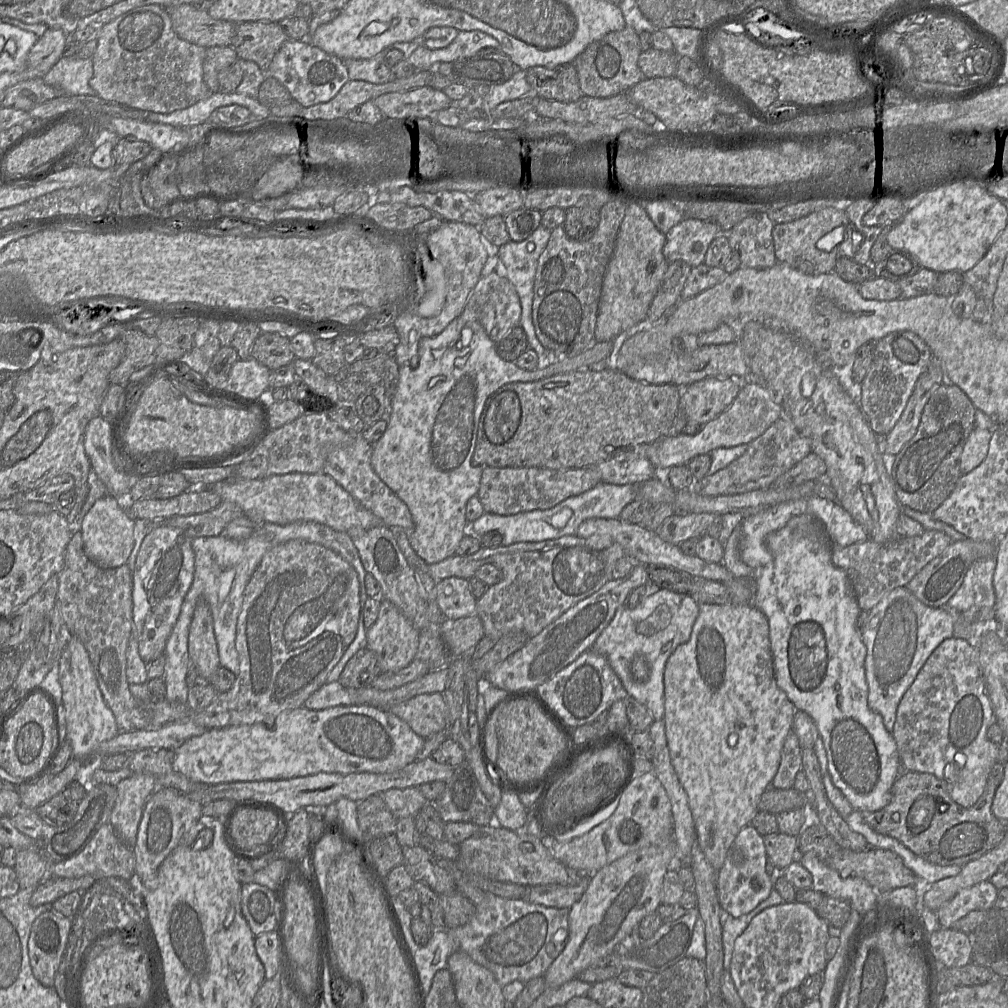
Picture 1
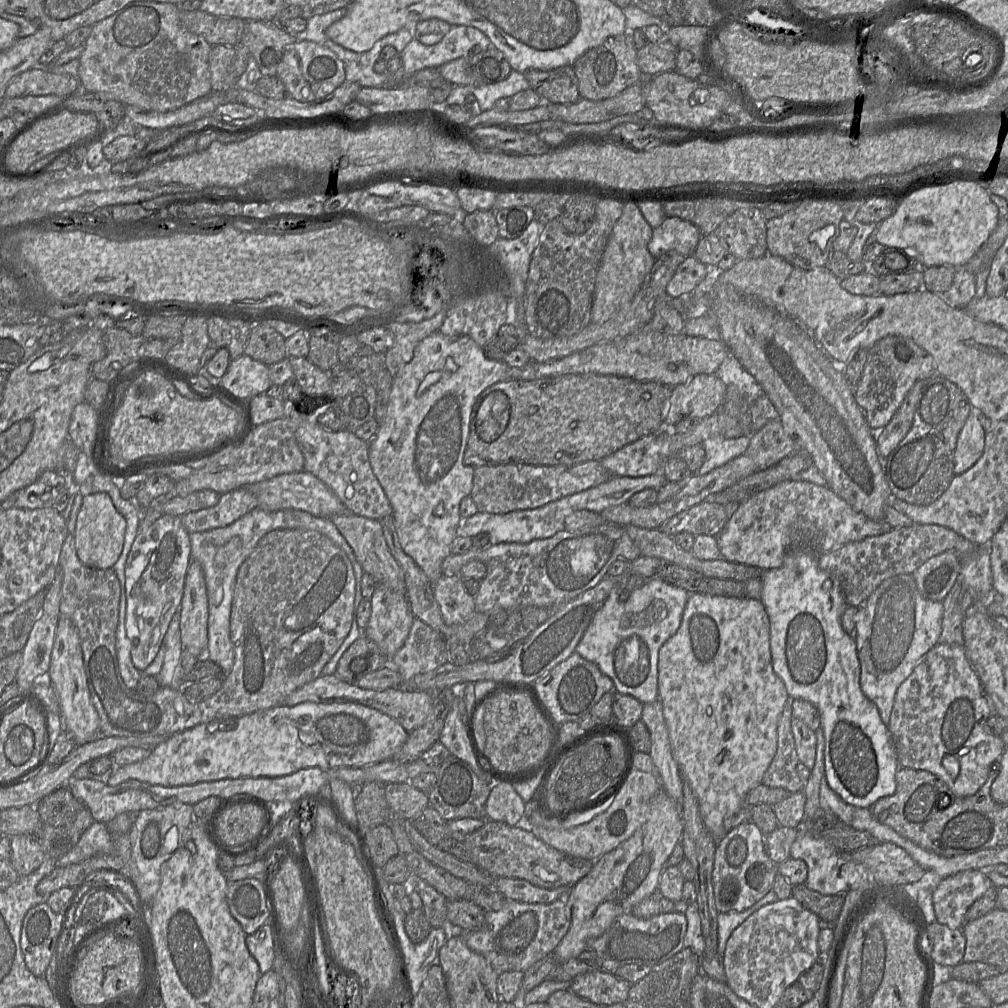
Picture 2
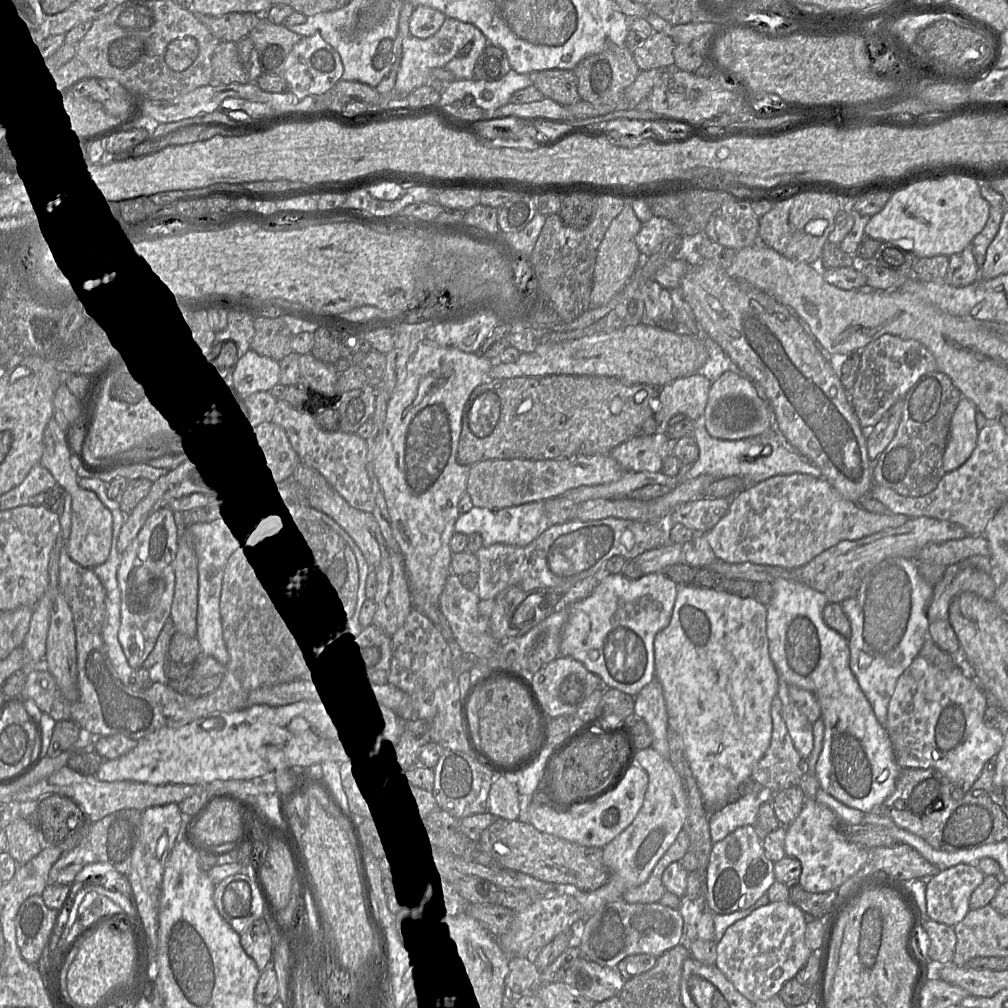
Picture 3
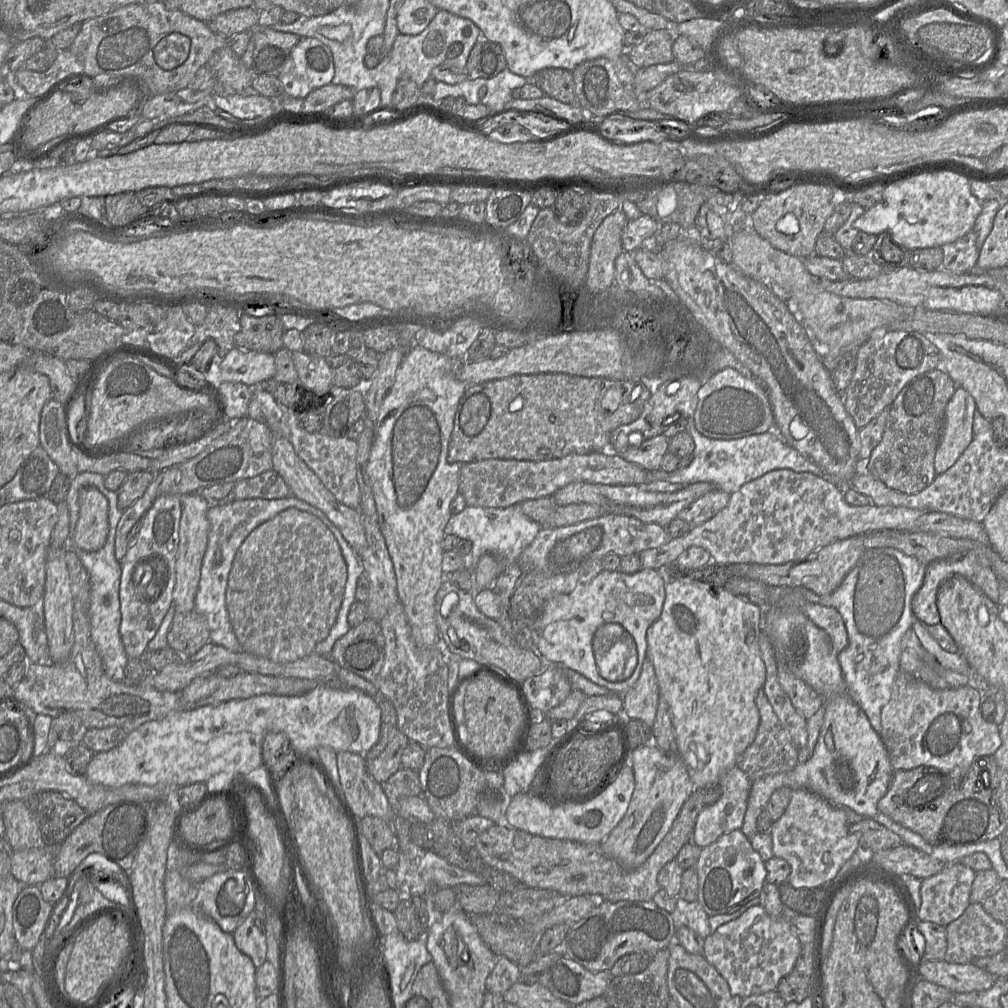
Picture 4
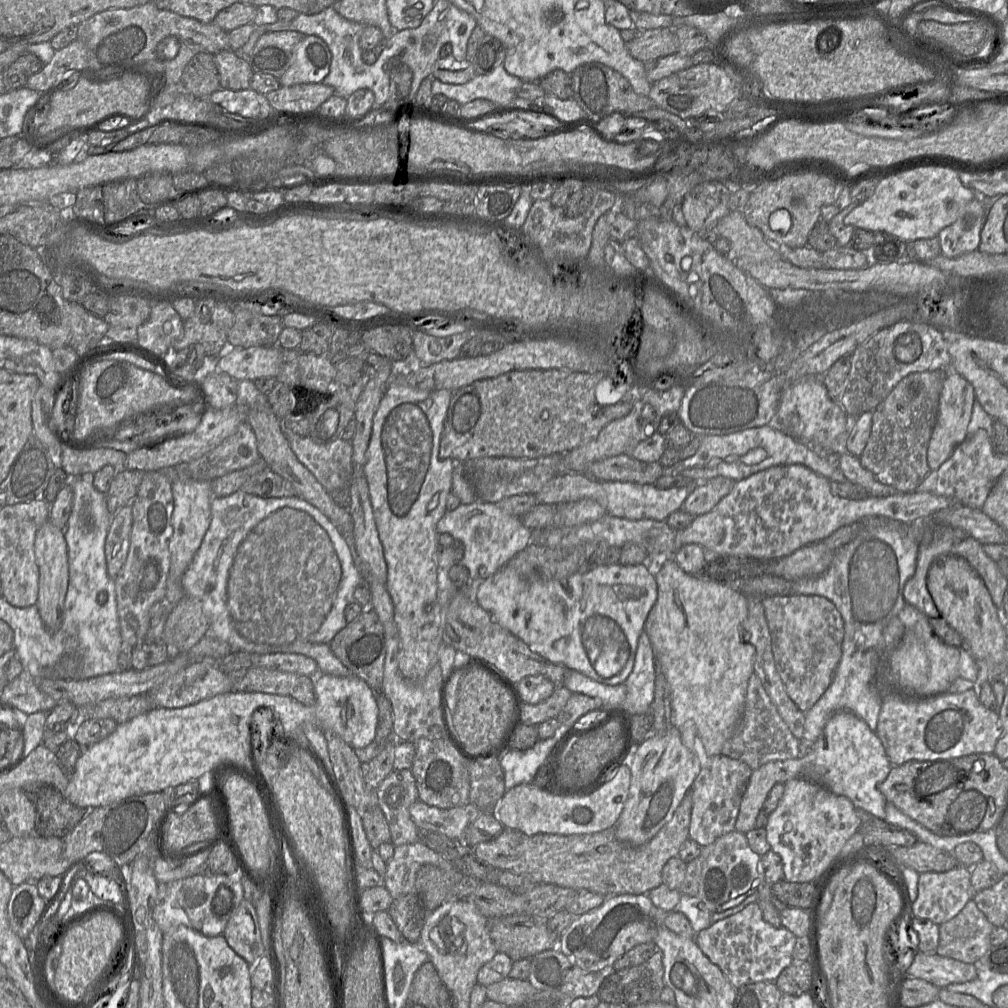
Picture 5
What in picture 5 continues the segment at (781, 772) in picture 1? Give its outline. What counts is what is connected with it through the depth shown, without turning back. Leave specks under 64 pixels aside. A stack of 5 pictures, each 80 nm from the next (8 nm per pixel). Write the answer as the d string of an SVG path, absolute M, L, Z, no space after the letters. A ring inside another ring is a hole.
M753 673L748 681L742 717L733 736L724 743L721 755L739 760L755 770L770 761L798 758L798 745L799 740L790 732L759 678Z

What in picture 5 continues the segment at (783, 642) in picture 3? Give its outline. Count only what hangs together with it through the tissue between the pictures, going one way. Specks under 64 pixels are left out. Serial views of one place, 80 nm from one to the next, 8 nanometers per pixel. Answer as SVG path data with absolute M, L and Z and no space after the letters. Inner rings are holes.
M839 711L828 720L810 754L803 758L770 761L752 771L734 830L743 834L753 830L757 815L772 787L797 778L817 783L836 795L848 798L856 808L862 808L874 817L885 820L886 799L879 785L887 778L891 768L892 764L881 740L867 723L850 711Z

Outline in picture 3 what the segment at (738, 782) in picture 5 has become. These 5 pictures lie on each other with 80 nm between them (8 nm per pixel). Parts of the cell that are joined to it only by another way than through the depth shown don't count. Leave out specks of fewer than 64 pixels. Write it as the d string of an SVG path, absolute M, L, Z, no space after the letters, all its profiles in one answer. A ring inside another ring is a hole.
M763 787L758 794L745 794L708 816L711 840L722 840L737 828L754 825L757 811L763 802L771 802L774 793Z

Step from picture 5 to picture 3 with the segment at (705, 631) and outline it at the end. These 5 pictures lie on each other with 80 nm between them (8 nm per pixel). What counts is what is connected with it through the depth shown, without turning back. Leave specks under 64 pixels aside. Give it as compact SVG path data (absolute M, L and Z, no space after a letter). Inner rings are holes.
M683 585L677 586L677 595L670 623L656 635L654 640L655 678L662 688L668 714L668 725L676 731L683 742L685 755L693 777L696 780L706 811L714 813L737 799L738 787L751 779L755 765L764 756L769 747L772 735L771 705L778 693L780 677L769 655L766 633L766 606L755 598L740 598L719 590Z

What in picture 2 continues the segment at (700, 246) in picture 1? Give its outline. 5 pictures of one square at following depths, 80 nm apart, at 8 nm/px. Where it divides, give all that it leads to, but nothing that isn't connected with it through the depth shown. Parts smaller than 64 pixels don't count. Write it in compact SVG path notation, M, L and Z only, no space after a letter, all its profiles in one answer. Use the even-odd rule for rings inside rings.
M666 217L660 226L653 229L648 250L655 259L668 252L691 256L701 236L694 224L678 217Z

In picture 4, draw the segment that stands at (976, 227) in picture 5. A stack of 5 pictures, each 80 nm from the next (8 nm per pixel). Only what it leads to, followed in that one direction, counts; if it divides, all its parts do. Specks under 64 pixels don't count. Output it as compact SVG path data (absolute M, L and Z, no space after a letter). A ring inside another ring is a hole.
M973 230L941 248L943 251L941 269L956 275L970 273L976 269L979 252L977 236Z

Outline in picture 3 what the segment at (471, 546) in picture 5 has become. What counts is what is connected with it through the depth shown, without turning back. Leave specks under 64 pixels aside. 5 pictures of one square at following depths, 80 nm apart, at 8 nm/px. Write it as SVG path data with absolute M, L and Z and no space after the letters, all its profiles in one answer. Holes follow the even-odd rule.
M538 501L500 510L473 507L458 517L454 530L465 535L480 534L483 539L483 547L496 543L523 547L530 544L550 526L544 509L544 501Z

